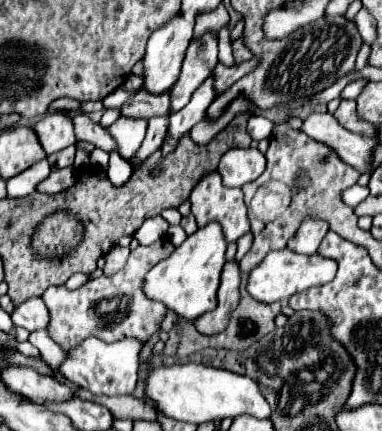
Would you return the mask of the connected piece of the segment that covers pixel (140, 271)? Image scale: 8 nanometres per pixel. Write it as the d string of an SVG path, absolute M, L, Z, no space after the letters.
M162 238L150 246L138 246L136 250L132 250L126 266L112 276L102 274L100 278L88 280L78 290L68 290L66 286L50 286L50 290L46 290L42 300L50 312L48 334L52 336L52 340L58 342L62 350L78 346L78 342L82 342L82 338L88 336L96 336L104 342L136 338L138 342L146 344L150 336L160 330L160 324L166 316L166 308L158 302L150 302L142 294L140 282L154 264L168 258L172 252L174 244L168 238Z

